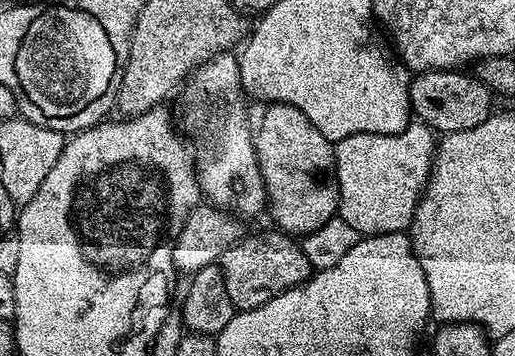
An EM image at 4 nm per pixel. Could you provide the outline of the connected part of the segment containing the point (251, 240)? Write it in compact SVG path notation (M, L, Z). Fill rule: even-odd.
M273 232L254 233L251 237L243 236L228 251L224 251L220 268L235 310L260 307L268 303L268 299L292 287L303 285L311 275L308 257L304 255L301 244L291 234Z

